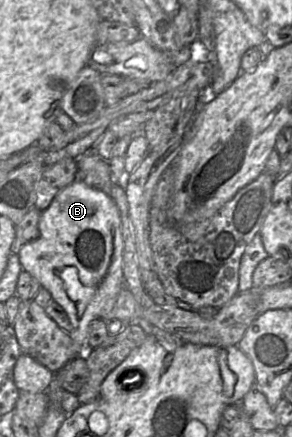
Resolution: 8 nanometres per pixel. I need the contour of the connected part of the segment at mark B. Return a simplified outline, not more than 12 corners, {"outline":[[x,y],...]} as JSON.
{"outline":[[80,178],[41,212],[22,269],[90,323],[125,287],[114,200]]}

